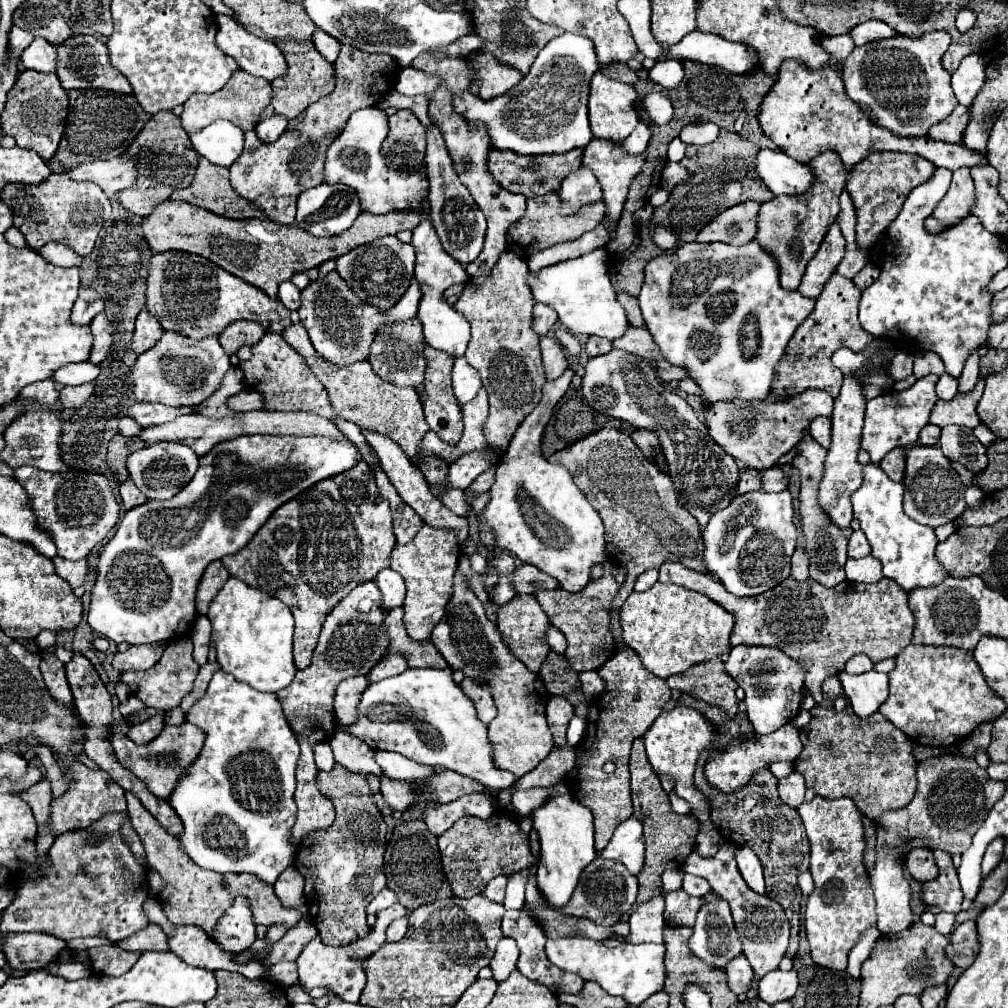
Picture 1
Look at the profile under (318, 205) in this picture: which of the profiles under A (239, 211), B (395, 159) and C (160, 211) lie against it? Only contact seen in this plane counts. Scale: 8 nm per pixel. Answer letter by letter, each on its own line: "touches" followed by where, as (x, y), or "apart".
A: apart
B: apart
C: touches (327, 235)

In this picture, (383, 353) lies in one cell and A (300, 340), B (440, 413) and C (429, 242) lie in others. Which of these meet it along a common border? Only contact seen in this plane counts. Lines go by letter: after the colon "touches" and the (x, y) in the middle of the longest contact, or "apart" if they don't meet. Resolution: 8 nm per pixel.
A: touches (388, 381)
B: touches (425, 369)
C: touches (422, 330)

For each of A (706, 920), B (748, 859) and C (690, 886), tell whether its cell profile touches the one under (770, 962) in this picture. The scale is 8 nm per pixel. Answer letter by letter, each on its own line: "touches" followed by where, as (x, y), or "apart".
A: touches (734, 923)
B: touches (742, 876)
C: touches (701, 877)

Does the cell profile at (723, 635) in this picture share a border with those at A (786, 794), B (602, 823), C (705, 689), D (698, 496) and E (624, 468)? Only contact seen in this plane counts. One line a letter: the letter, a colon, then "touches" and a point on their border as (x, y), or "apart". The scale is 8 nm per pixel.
A: apart
B: touches (642, 663)
C: touches (695, 665)
D: apart
E: touches (625, 599)

